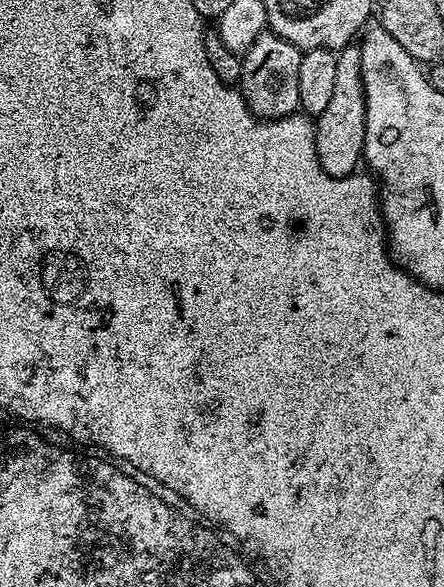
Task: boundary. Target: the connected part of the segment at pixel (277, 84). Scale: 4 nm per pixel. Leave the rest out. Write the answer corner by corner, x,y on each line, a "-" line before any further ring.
265,29
258,41
254,41
254,45
243,52
238,90
256,118
271,121
300,111
298,65
302,65
300,48
278,37
271,29

